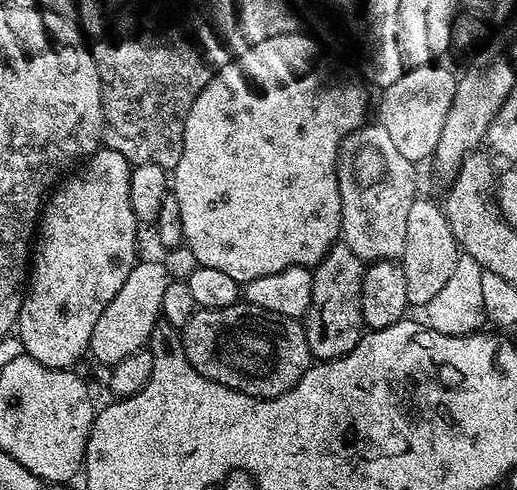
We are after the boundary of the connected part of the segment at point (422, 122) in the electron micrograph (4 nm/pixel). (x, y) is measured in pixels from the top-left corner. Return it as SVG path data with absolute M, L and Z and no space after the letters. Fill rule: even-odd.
M442 64L420 66L408 70L395 84L384 87L380 91L381 103L377 106L379 125L391 136L395 149L406 160L414 164L432 159L439 136L442 135L443 124L447 119L447 112L451 111L458 75L452 74Z

